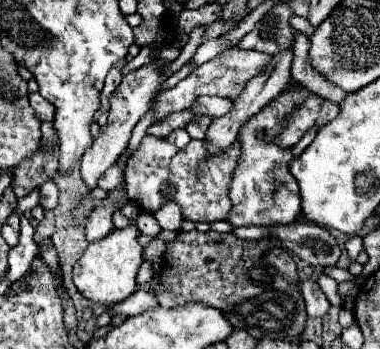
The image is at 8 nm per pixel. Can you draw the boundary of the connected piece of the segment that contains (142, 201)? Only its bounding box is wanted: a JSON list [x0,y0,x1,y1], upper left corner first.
[126,135,238,221]

